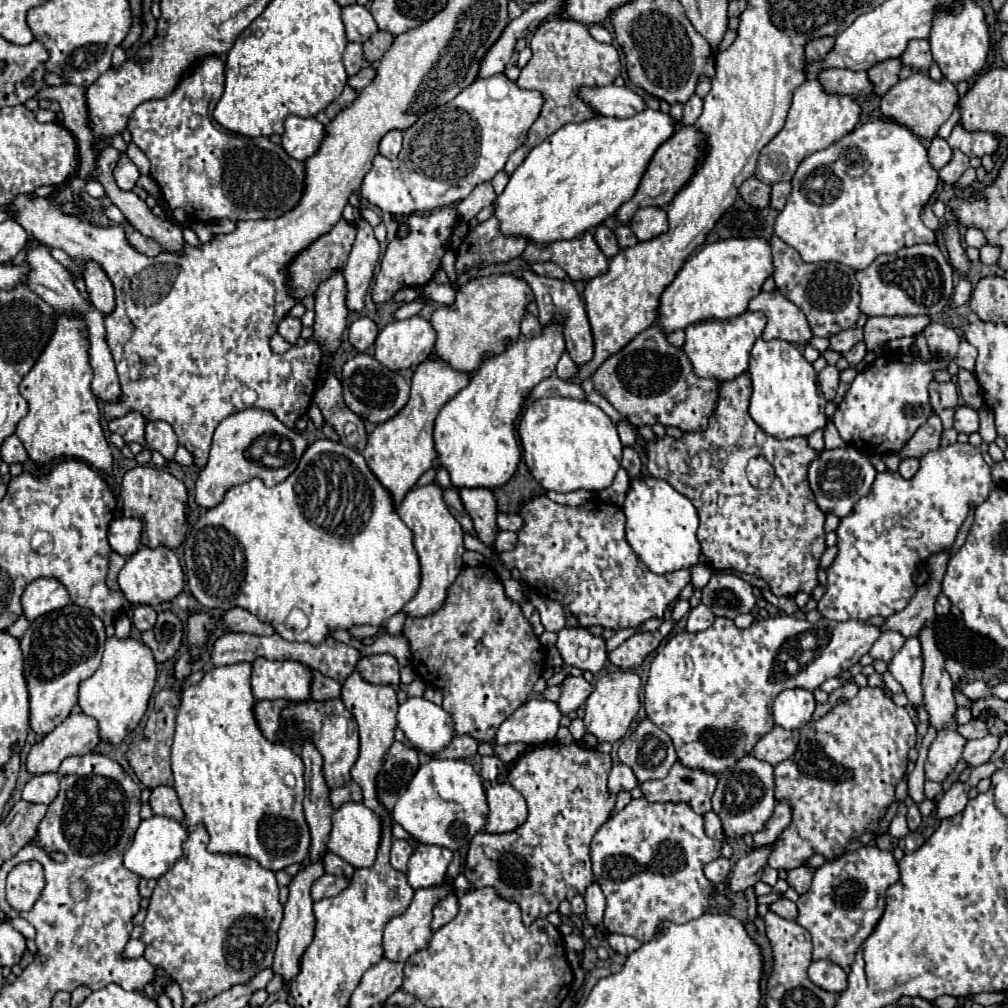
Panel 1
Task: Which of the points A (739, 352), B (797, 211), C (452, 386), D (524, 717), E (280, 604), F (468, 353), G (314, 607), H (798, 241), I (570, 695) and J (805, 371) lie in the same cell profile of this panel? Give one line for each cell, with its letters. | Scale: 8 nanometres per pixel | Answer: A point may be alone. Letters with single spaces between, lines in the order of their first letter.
A
B H
C
D
E G
F
I
J

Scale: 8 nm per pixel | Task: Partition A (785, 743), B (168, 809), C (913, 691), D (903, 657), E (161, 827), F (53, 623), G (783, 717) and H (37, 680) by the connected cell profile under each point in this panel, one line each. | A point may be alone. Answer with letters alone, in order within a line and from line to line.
A
B
C D
E
F H
G

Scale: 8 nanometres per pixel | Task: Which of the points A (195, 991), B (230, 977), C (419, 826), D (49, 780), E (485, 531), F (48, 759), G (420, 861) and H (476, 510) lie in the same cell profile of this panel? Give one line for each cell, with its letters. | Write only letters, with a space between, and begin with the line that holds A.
A B
C
D
E H
F
G

